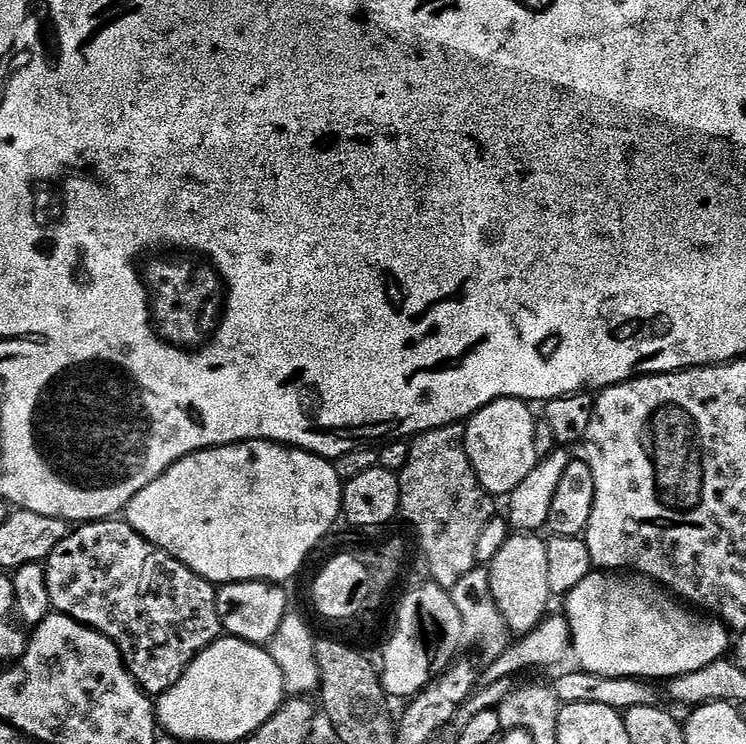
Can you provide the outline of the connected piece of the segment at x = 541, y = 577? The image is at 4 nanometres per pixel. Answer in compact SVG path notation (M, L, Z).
M536 534L509 535L486 568L493 602L502 622L516 636L533 631L545 619L548 604L552 602L546 575L546 542L540 538Z

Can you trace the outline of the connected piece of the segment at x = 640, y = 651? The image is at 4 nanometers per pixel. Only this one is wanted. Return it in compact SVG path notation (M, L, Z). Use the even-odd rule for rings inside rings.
M594 570L586 578L582 578L582 582L574 586L574 590L568 592L566 619L571 632L571 651L574 654L576 652L576 660L580 663L577 665L583 671L610 678L639 678L645 682L653 682L652 680L667 682L676 676L702 670L702 666L710 666L716 660L725 659L729 655L730 632L723 624L709 622L693 614L675 599L655 600L654 597L647 596L635 582L637 583L635 579L624 574L609 574L603 570Z

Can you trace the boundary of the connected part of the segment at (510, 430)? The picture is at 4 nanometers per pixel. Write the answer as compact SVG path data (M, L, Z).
M495 400L493 404L488 404L482 410L478 410L473 416L469 416L466 423L463 425L464 429L464 452L468 455L468 462L472 467L472 473L475 474L481 487L485 492L493 498L506 498L518 486L518 482L522 482L522 478L526 478L526 474L530 474L530 470L534 470L534 466L538 463L538 455L536 456L536 424L538 428L538 420L532 417L532 412L527 403L522 400Z

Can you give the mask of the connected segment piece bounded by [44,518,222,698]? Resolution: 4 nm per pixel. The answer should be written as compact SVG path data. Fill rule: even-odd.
M120 518L93 520L89 523L73 527L69 531L68 536L62 538L62 542L58 542L58 546L54 546L54 550L49 554L44 564L44 577L46 578L46 590L52 603L52 612L62 616L69 616L72 620L78 621L79 624L85 624L87 628L101 632L120 651L120 657L124 659L124 665L128 667L128 672L136 680L136 685L150 698L158 697L166 690L170 690L174 686L174 682L178 682L182 678L182 674L190 666L193 658L202 649L208 648L215 640L220 639L222 635L218 610L216 609L216 588L214 585L209 580L203 580L201 576L191 572L180 561L167 560L165 553L161 552L159 548L155 548L152 544L149 544L143 536L139 536L127 522Z

